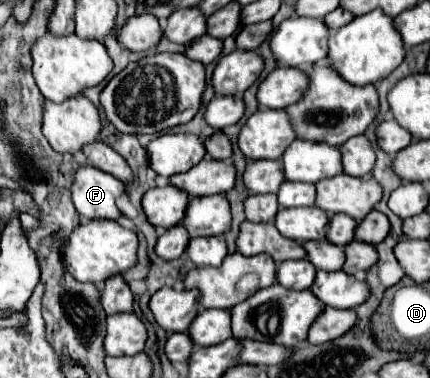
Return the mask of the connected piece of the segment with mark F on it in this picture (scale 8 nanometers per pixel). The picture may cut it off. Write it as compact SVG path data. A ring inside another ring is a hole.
M90 165L78 167L70 187L72 203L82 219L118 219L116 197L124 193L124 183L110 173Z

